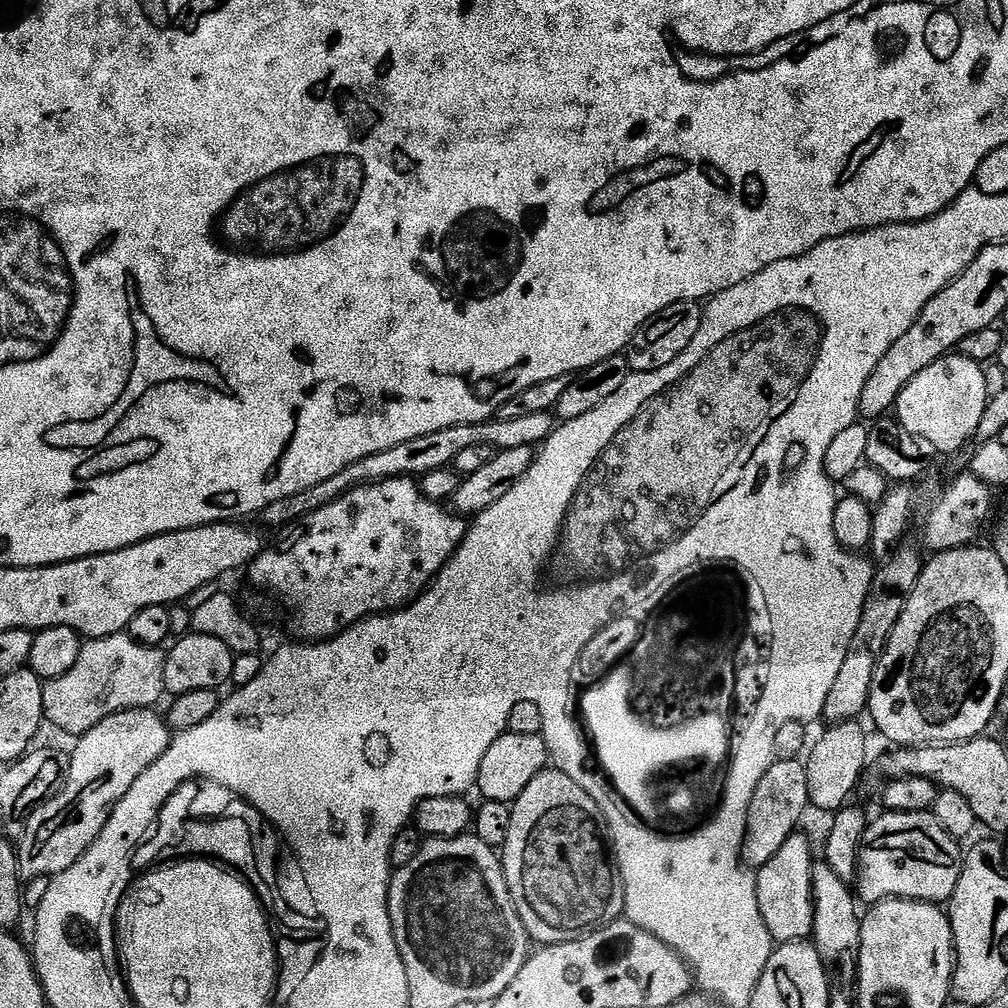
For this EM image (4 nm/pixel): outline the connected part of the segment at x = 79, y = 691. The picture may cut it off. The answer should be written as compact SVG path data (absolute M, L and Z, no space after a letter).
M121 634L118 636L107 636L106 638L98 638L97 640L89 639L87 642L81 643L80 653L78 654L78 662L74 662L74 667L66 670L66 674L62 674L62 678L54 678L47 681L44 686L44 719L50 725L53 724L60 732L69 732L72 738L85 736L94 726L98 726L98 722L102 722L106 718L110 718L110 714L118 714L125 712L131 708L152 708L159 702L160 696L165 695L164 691L164 658L165 653L158 648L147 648L138 642L134 642L131 636Z

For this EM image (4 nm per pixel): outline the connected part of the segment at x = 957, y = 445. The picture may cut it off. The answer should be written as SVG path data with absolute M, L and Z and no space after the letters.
M949 354L938 362L931 363L914 378L914 381L910 382L909 386L906 386L896 401L894 414L897 423L900 423L908 433L930 442L935 446L937 453L950 454L962 449L968 440L975 439L989 399L990 393L986 386L983 365L959 354Z

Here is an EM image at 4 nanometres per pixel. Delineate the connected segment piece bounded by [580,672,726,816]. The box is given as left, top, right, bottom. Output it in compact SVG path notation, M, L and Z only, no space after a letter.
M614 672L614 682L600 684L594 698L580 703L588 708L588 724L594 726L592 736L596 744L600 744L600 756L604 756L604 764L608 764L608 772L616 776L616 784L620 784L620 792L644 812L644 816L656 816L656 800L652 800L652 788L648 788L648 780L652 780L652 772L660 772L664 764L680 764L680 760L692 760L692 756L704 756L704 760L720 760L724 756L724 724L716 720L716 716L704 716L704 720L696 720L696 724L672 724L672 732L652 732L652 724L640 724L640 716L636 716L636 708L628 708L628 700L636 700L635 681L627 679L623 672Z

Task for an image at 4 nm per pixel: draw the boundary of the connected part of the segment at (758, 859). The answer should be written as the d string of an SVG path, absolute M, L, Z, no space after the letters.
M803 759L773 760L762 782L758 782L758 790L754 790L754 798L750 802L742 853L745 865L759 870L763 864L770 862L770 858L782 850L782 842L786 842L786 838L801 827L800 819L809 808L807 763Z

